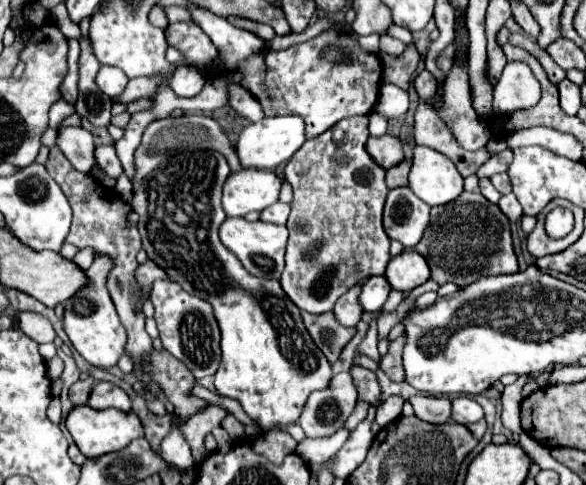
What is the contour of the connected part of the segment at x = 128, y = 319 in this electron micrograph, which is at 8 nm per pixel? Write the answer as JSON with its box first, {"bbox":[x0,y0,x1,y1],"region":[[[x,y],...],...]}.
{"bbox":[46,147,152,383],"region":[[[58,147],[50,149],[50,159],[46,163],[46,169],[50,173],[50,177],[60,185],[62,193],[66,195],[70,207],[72,207],[72,227],[70,233],[66,237],[68,243],[76,245],[78,249],[84,247],[92,247],[94,255],[108,255],[114,263],[114,267],[110,269],[108,277],[106,277],[106,289],[116,305],[116,311],[120,315],[120,321],[128,333],[128,343],[126,343],[126,353],[134,359],[134,373],[142,383],[152,383],[148,379],[146,373],[142,373],[142,369],[138,369],[138,365],[144,361],[140,357],[148,355],[148,351],[152,349],[152,339],[144,329],[144,313],[142,313],[142,299],[140,299],[140,289],[136,289],[136,255],[142,249],[142,241],[140,241],[140,233],[138,233],[138,217],[134,213],[134,209],[122,201],[122,197],[116,195],[114,189],[108,189],[104,185],[98,185],[90,175],[80,173],[76,169],[72,169],[70,161],[60,153]]]}

